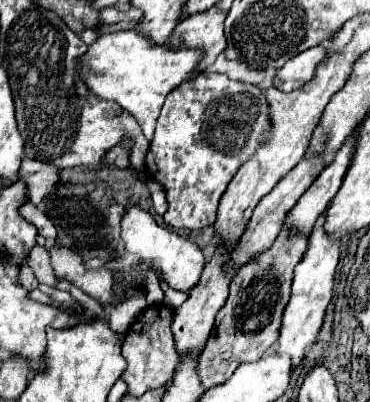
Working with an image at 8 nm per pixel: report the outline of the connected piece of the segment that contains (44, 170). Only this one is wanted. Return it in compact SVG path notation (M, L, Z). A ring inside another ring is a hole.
M24 159L20 167L20 179L28 183L30 203L34 205L40 205L42 201L46 201L60 183L58 169L36 159Z

